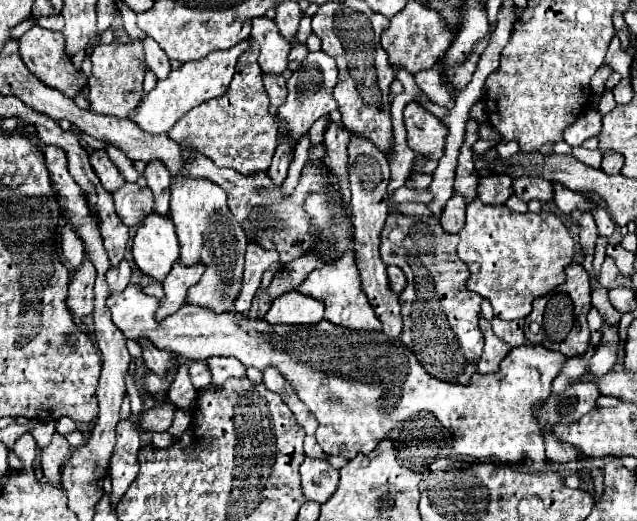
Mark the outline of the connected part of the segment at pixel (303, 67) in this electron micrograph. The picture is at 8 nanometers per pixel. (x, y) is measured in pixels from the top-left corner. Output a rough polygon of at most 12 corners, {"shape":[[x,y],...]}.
{"shape":[[308,53],[288,79],[278,117],[298,141],[338,109],[336,61]]}

